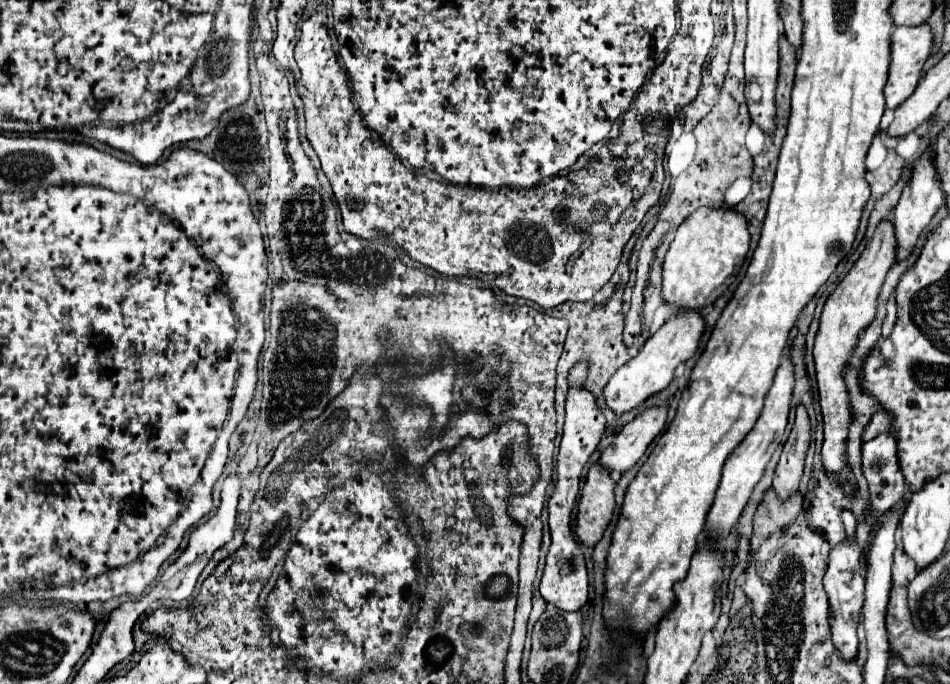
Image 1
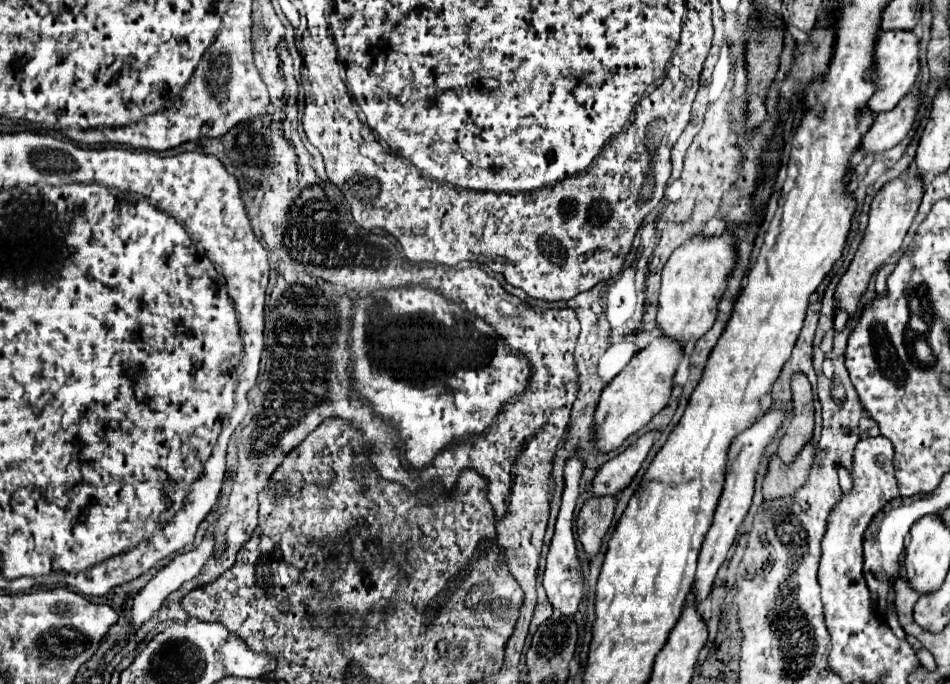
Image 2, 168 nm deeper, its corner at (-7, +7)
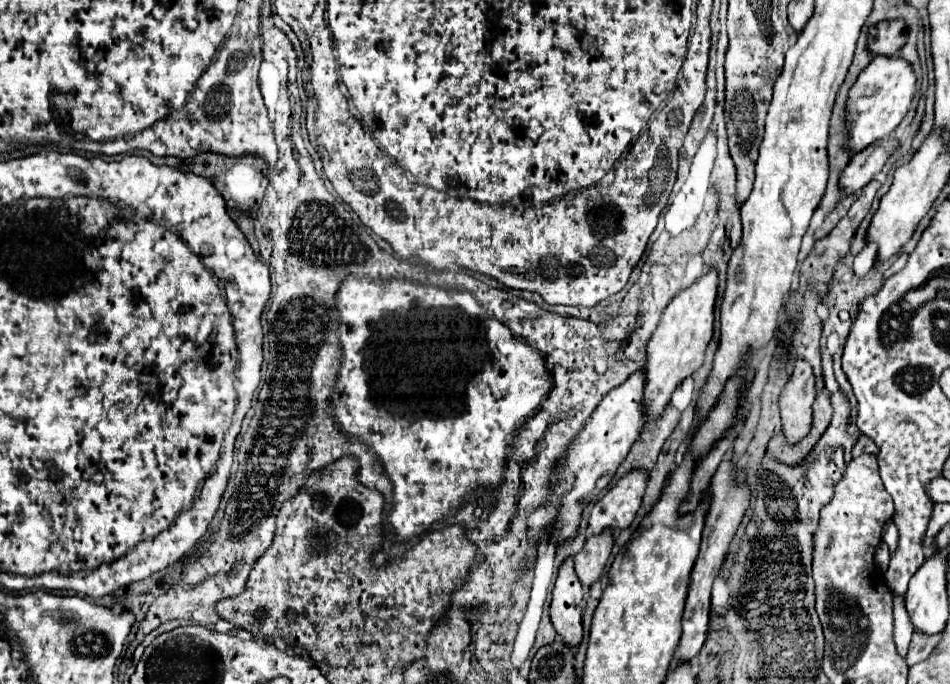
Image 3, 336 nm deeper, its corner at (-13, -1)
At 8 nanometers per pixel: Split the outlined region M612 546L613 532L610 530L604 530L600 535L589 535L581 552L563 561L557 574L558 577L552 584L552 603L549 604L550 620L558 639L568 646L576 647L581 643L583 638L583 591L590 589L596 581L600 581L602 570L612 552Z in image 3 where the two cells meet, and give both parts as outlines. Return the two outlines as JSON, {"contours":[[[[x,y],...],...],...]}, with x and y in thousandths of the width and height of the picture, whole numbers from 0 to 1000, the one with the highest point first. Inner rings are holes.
{"contours":[[[[636,775],[632,782],[620,782],[613,801],[612,807],[608,807],[604,814],[604,833],[606,842],[608,842],[614,861],[621,861],[627,849],[632,849],[632,842],[634,842],[634,833],[640,822],[642,808],[644,807],[645,798],[645,778],[642,775]]],[[[598,814],[593,820],[588,832],[587,844],[584,852],[581,854],[581,876],[578,883],[578,899],[581,908],[581,915],[586,927],[586,931],[594,942],[606,946],[612,940],[614,930],[613,905],[614,905],[614,858],[611,852],[608,842],[604,833],[604,820]]]]}

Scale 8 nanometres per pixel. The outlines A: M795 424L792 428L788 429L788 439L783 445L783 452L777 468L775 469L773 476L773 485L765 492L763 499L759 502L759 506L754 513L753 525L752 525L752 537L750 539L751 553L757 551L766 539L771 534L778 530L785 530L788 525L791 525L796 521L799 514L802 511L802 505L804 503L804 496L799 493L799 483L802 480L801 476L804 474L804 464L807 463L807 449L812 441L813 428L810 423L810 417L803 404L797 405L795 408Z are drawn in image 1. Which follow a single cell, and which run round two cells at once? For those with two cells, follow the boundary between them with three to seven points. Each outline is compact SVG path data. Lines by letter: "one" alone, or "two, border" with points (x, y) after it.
A: two, border (772, 485), (772, 488), (781, 497), (797, 491)

